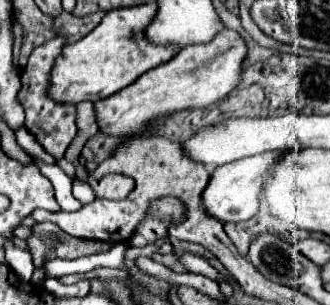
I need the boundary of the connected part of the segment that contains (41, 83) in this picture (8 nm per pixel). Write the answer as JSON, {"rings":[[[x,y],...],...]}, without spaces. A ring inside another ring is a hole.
{"rings":[[[56,37],[40,47],[36,47],[28,59],[28,65],[22,69],[20,73],[20,81],[22,87],[18,91],[18,103],[24,107],[26,111],[26,129],[36,137],[36,141],[48,151],[52,153],[56,159],[62,159],[68,145],[72,143],[72,139],[76,137],[76,107],[74,105],[60,105],[54,103],[48,95],[48,75],[50,75],[50,67],[54,63],[54,59],[58,57],[58,53],[64,47],[64,39]]]}

